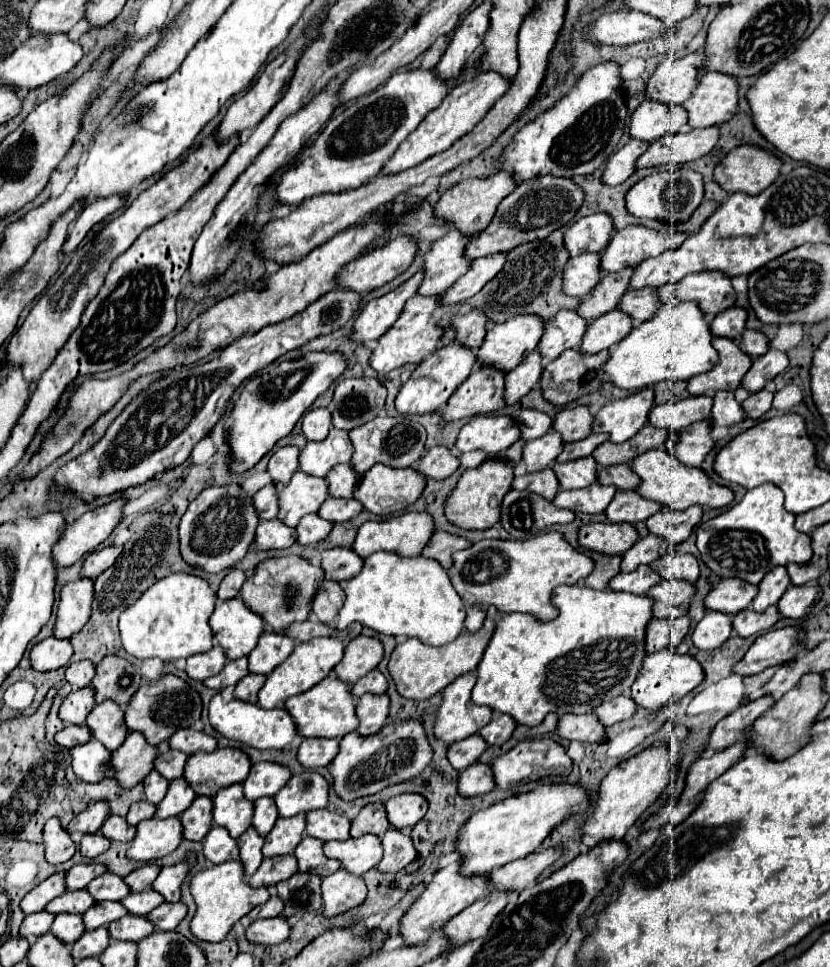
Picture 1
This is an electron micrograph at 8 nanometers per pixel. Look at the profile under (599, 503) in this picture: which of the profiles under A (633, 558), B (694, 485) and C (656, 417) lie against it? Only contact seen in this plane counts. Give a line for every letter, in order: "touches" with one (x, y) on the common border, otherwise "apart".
A: apart
B: apart
C: apart

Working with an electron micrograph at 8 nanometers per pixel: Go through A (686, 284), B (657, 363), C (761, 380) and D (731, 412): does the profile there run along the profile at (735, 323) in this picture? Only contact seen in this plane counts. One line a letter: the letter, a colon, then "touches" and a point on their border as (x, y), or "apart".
A: touches (722, 310)
B: touches (710, 328)
C: apart
D: apart

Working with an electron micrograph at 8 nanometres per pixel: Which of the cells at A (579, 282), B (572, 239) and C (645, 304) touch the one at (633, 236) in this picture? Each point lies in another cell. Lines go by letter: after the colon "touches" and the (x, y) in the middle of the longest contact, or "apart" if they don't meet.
A: touches (598, 263)
B: touches (609, 241)
C: apart

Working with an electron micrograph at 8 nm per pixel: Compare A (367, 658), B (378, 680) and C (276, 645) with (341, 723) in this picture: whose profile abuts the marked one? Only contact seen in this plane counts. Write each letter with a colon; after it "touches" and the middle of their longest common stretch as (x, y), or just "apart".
A: touches (340, 679)
B: touches (352, 693)
C: apart

